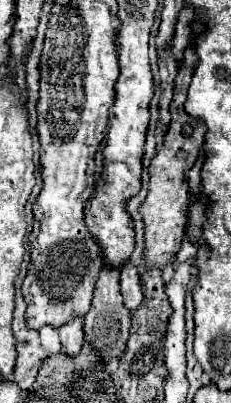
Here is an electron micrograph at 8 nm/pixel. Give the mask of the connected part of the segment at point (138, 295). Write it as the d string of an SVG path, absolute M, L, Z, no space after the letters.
M125 261L121 265L121 295L125 299L127 309L135 313L135 309L143 301L143 293L141 293L141 283L139 283L139 269L131 261Z

